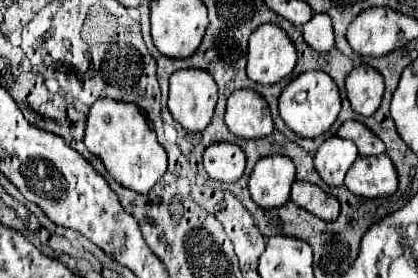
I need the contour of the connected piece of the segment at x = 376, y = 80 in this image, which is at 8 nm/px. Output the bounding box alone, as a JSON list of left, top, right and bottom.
[346,63,384,117]

